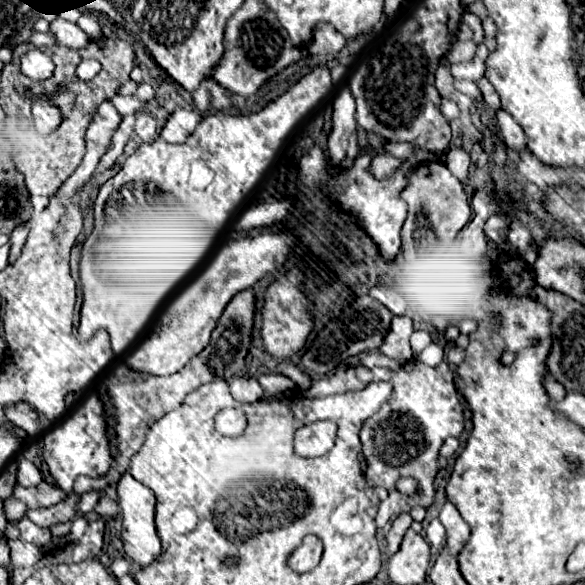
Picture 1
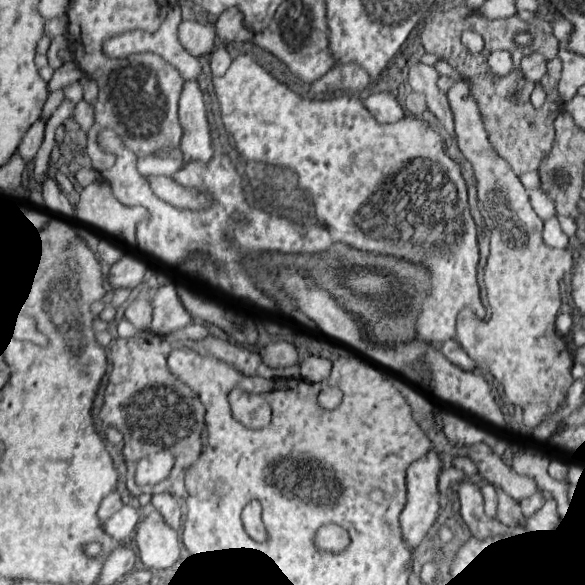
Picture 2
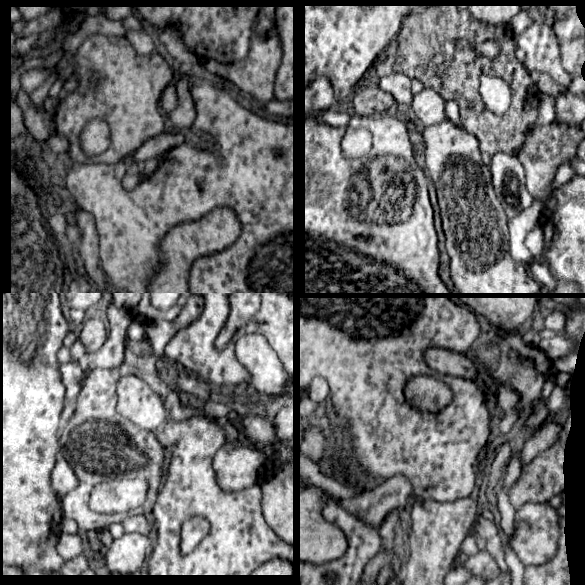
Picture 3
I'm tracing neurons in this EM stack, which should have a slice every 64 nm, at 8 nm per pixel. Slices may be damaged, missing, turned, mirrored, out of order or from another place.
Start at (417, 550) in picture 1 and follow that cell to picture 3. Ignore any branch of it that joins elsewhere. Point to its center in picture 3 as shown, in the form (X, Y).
(127, 555)

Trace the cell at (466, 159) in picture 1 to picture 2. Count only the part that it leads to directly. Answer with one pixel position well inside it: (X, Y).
(84, 177)

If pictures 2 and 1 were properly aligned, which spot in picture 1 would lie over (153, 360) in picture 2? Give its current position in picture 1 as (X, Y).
(408, 385)

